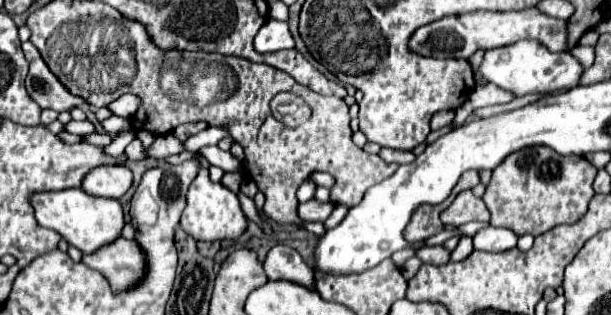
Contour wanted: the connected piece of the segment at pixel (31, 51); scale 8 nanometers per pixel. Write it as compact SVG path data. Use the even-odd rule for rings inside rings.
M25 41L21 47L25 53L25 59L31 65L29 75L25 79L25 87L27 87L29 95L33 97L33 101L37 101L39 107L53 109L53 111L61 113L61 111L69 111L71 107L79 107L85 103L81 97L71 95L59 83L59 79L49 71L49 67L41 59L37 47L31 41Z

